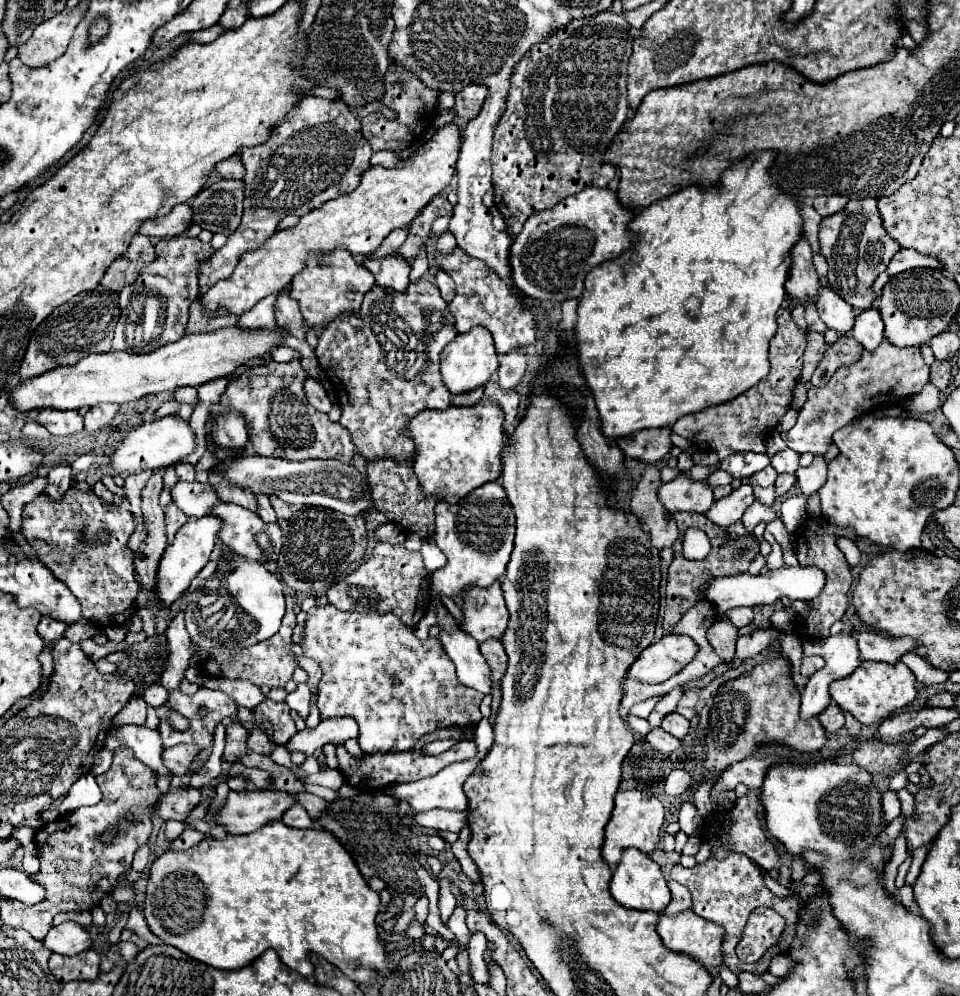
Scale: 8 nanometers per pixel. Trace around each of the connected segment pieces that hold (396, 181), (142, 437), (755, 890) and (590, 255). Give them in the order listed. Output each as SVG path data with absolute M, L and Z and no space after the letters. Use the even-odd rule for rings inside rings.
M447 124L439 128L435 136L425 142L411 158L399 160L391 168L371 166L353 192L325 202L323 206L301 216L295 228L279 230L259 250L243 254L233 274L225 280L215 282L201 296L205 314L215 316L221 308L229 310L229 314L235 316L245 314L265 296L287 288L293 276L303 268L305 256L311 252L329 252L341 246L347 248L353 256L373 254L391 230L409 228L413 218L451 184L459 148L461 130L457 124Z
M165 416L153 422L143 422L141 426L133 428L119 444L119 448L111 454L111 468L119 476L131 476L143 470L157 470L157 468L167 468L171 464L177 464L193 450L195 450L195 434L189 422L181 422L181 418Z
M733 852L729 854L725 860L715 860L715 858L709 858L705 860L703 864L697 864L693 868L683 868L683 866L675 866L669 874L673 880L677 880L679 884L687 886L692 897L692 910L705 920L711 920L711 922L719 922L727 936L725 936L725 942L723 942L723 954L725 954L725 964L729 970L733 970L735 974L741 974L741 972L751 972L755 976L761 976L767 972L769 968L769 962L775 954L785 954L789 948L791 948L792 942L795 938L795 924L797 924L797 910L799 910L799 898L797 896L791 896L791 898L777 898L773 896L755 862L749 860L745 854L739 854L739 852ZM759 906L767 906L767 908L773 908L775 912L779 912L785 920L787 920L787 936L785 940L775 948L775 950L769 950L759 962L755 964L743 964L737 954L735 954L735 946L739 944L741 940L741 932L743 932L743 926L749 918L749 912L759 908Z
M585 188L565 198L549 210L529 216L519 236L513 236L509 248L509 266L513 286L533 300L563 302L583 294L583 280L591 268L615 260L635 244L635 234L627 230L633 212L617 202L611 190Z

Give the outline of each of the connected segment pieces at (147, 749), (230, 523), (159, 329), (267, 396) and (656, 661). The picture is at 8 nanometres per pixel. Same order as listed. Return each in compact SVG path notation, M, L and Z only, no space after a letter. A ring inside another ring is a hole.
M121 726L117 730L111 730L107 734L107 750L117 750L117 746L129 746L137 758L141 762L145 762L149 768L155 770L157 776L165 774L165 776L173 776L161 760L163 754L163 744L161 744L161 736L157 730L151 730L147 726Z
M221 502L217 504L211 512L211 516L215 518L221 518L223 520L223 526L221 526L221 540L237 554L245 556L245 558L253 558L253 560L261 560L261 562L267 562L267 560L277 560L279 556L279 550L281 550L281 528L279 524L267 524L267 522L261 522L261 518L251 512L251 510L245 510L237 504L229 504L229 502Z
M167 238L159 240L155 246L155 260L141 270L137 282L125 286L119 296L121 318L115 328L113 350L129 350L133 354L147 354L165 346L167 342L177 342L185 334L189 304L199 296L199 264L213 256L215 248L201 242L199 238ZM143 290L153 290L147 294Z
M267 360L257 368L247 368L243 374L233 378L227 386L227 392L221 396L221 404L233 410L241 410L247 420L249 440L255 446L253 452L261 456L287 458L287 460L305 460L305 458L337 458L341 462L351 462L355 446L351 442L349 430L341 424L335 424L327 414L317 412L305 396L303 384L309 374L301 364L277 364Z
M669 634L641 652L627 672L627 678L645 684L659 684L681 672L697 654L697 644L689 636Z

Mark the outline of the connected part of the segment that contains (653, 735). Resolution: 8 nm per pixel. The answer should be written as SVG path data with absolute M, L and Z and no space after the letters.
M663 728L651 730L645 738L659 752L673 752L673 750L677 750L681 746L681 740L677 740L675 736L671 736L669 732L665 732Z

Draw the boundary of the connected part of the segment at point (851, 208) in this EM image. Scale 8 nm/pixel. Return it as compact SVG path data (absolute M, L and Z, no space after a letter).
M877 198L851 200L845 206L845 210L837 212L835 216L823 218L819 226L819 244L821 244L821 254L829 264L827 284L847 304L851 304L857 310L867 310L865 298L869 298L867 304L873 304L875 300L873 282L887 268L895 252L901 248L893 238L889 238L889 234L883 228L883 218L877 208Z

